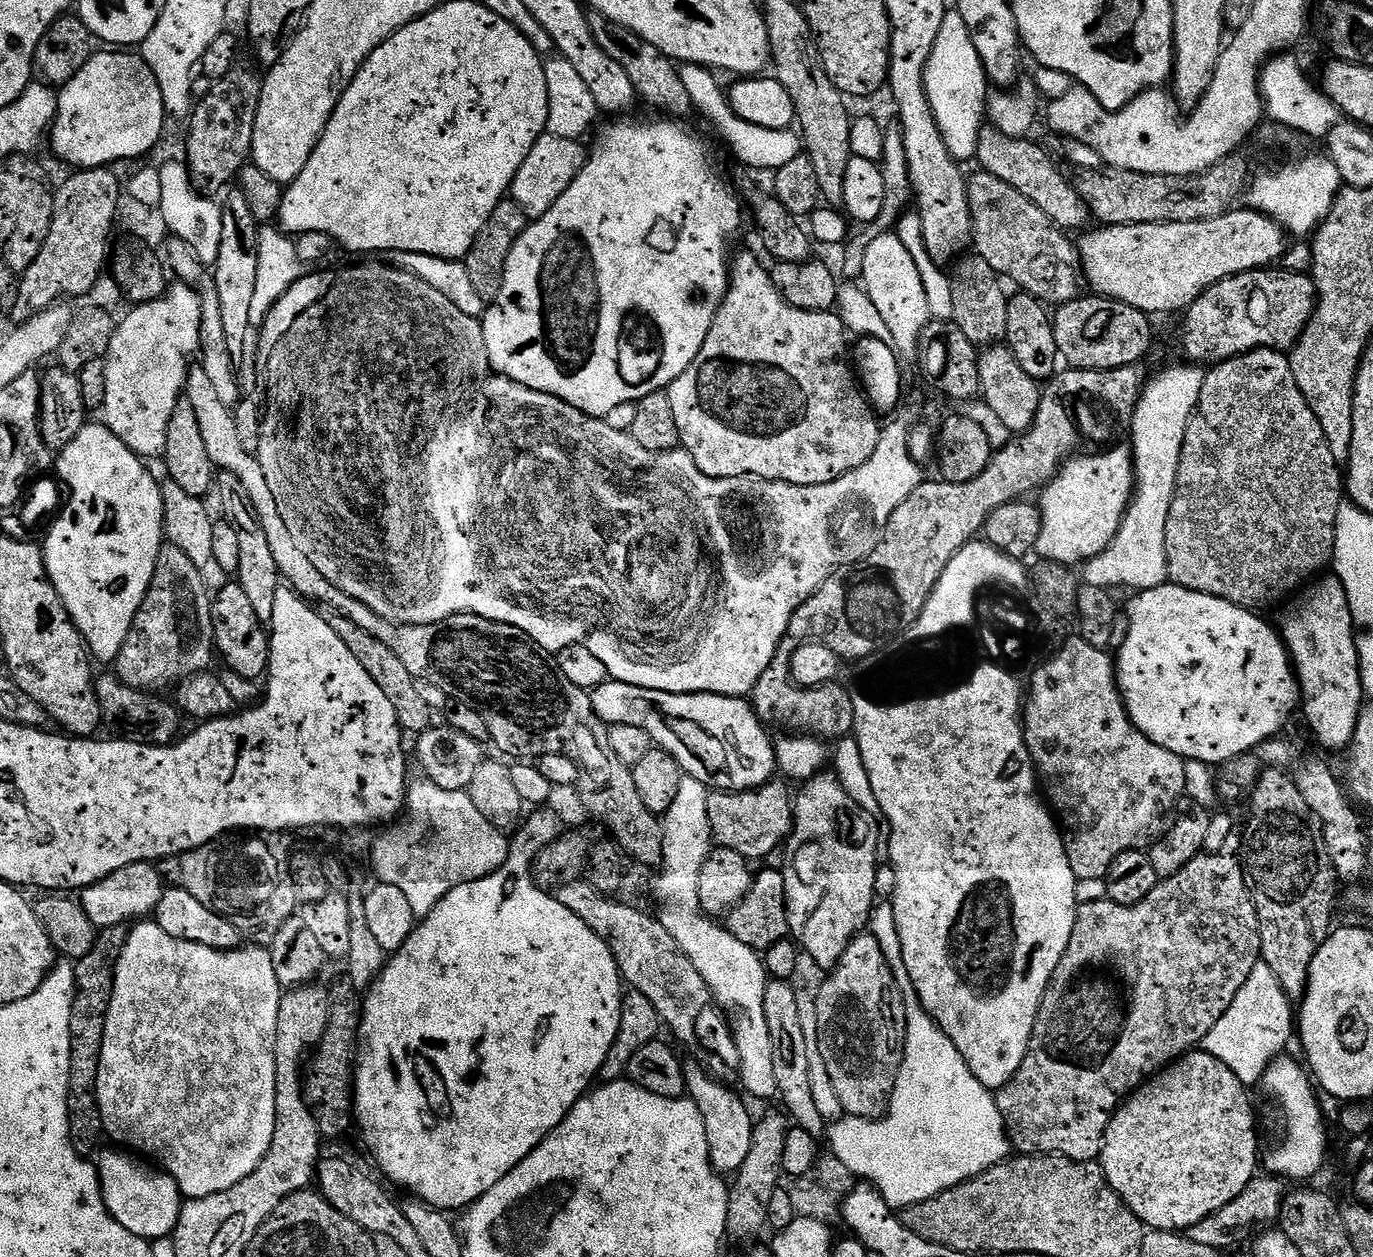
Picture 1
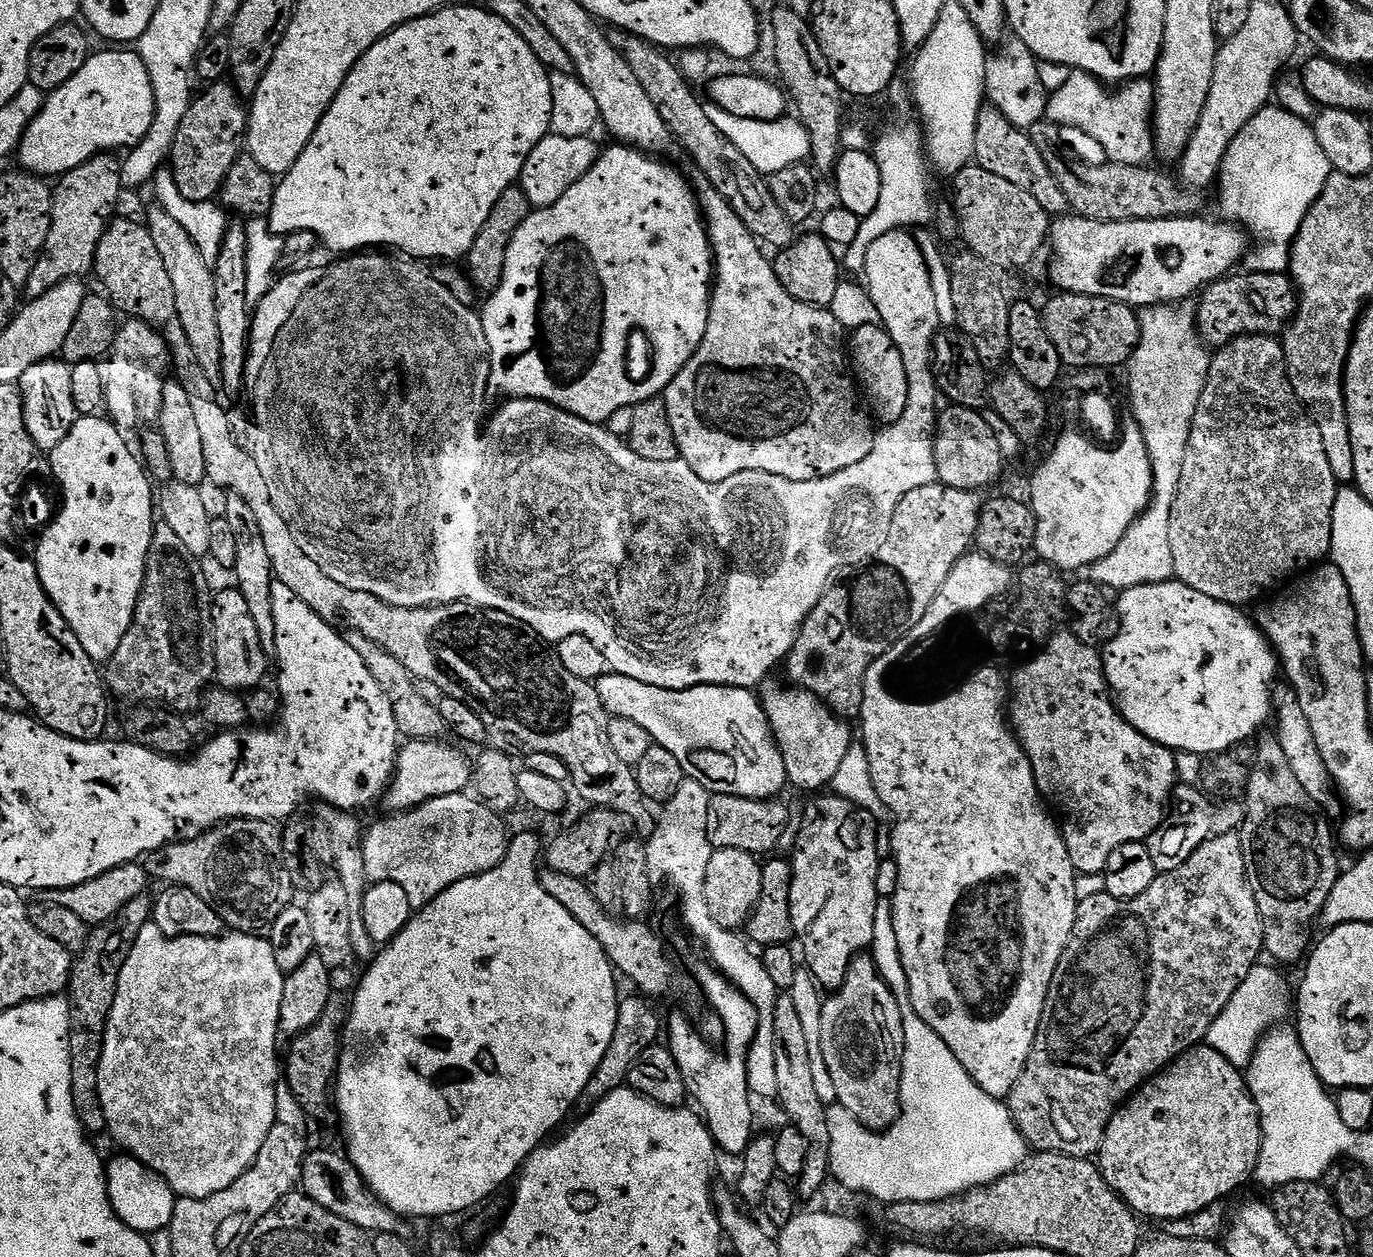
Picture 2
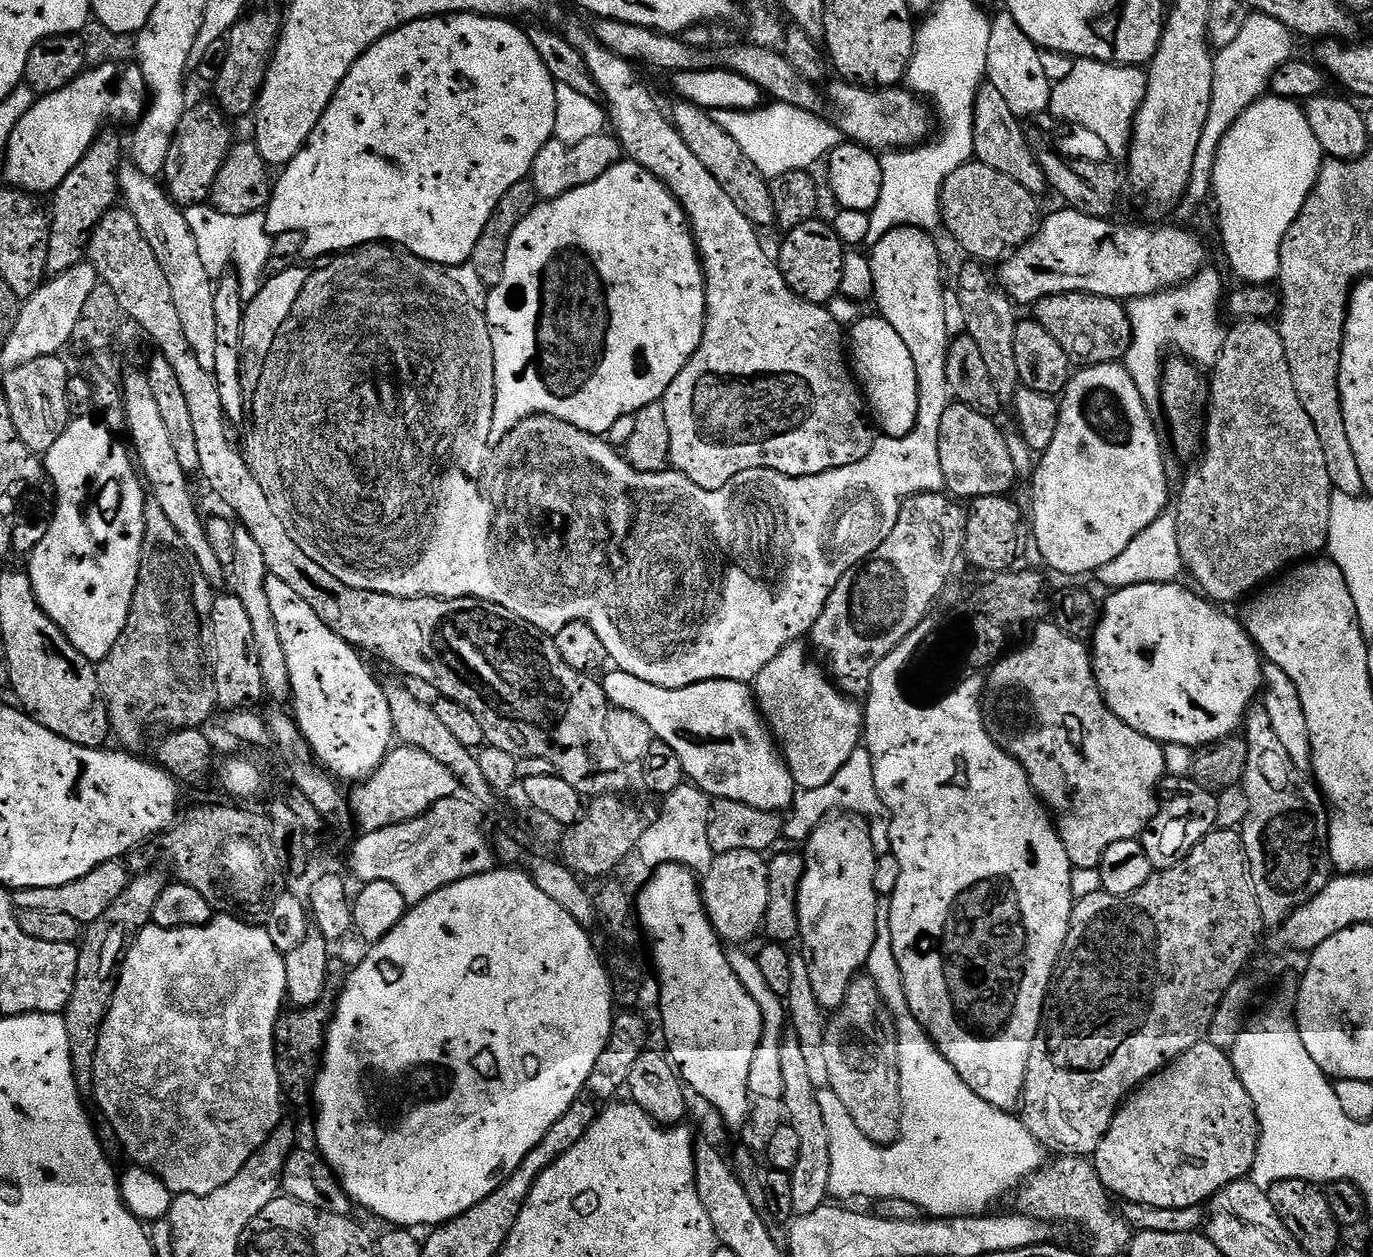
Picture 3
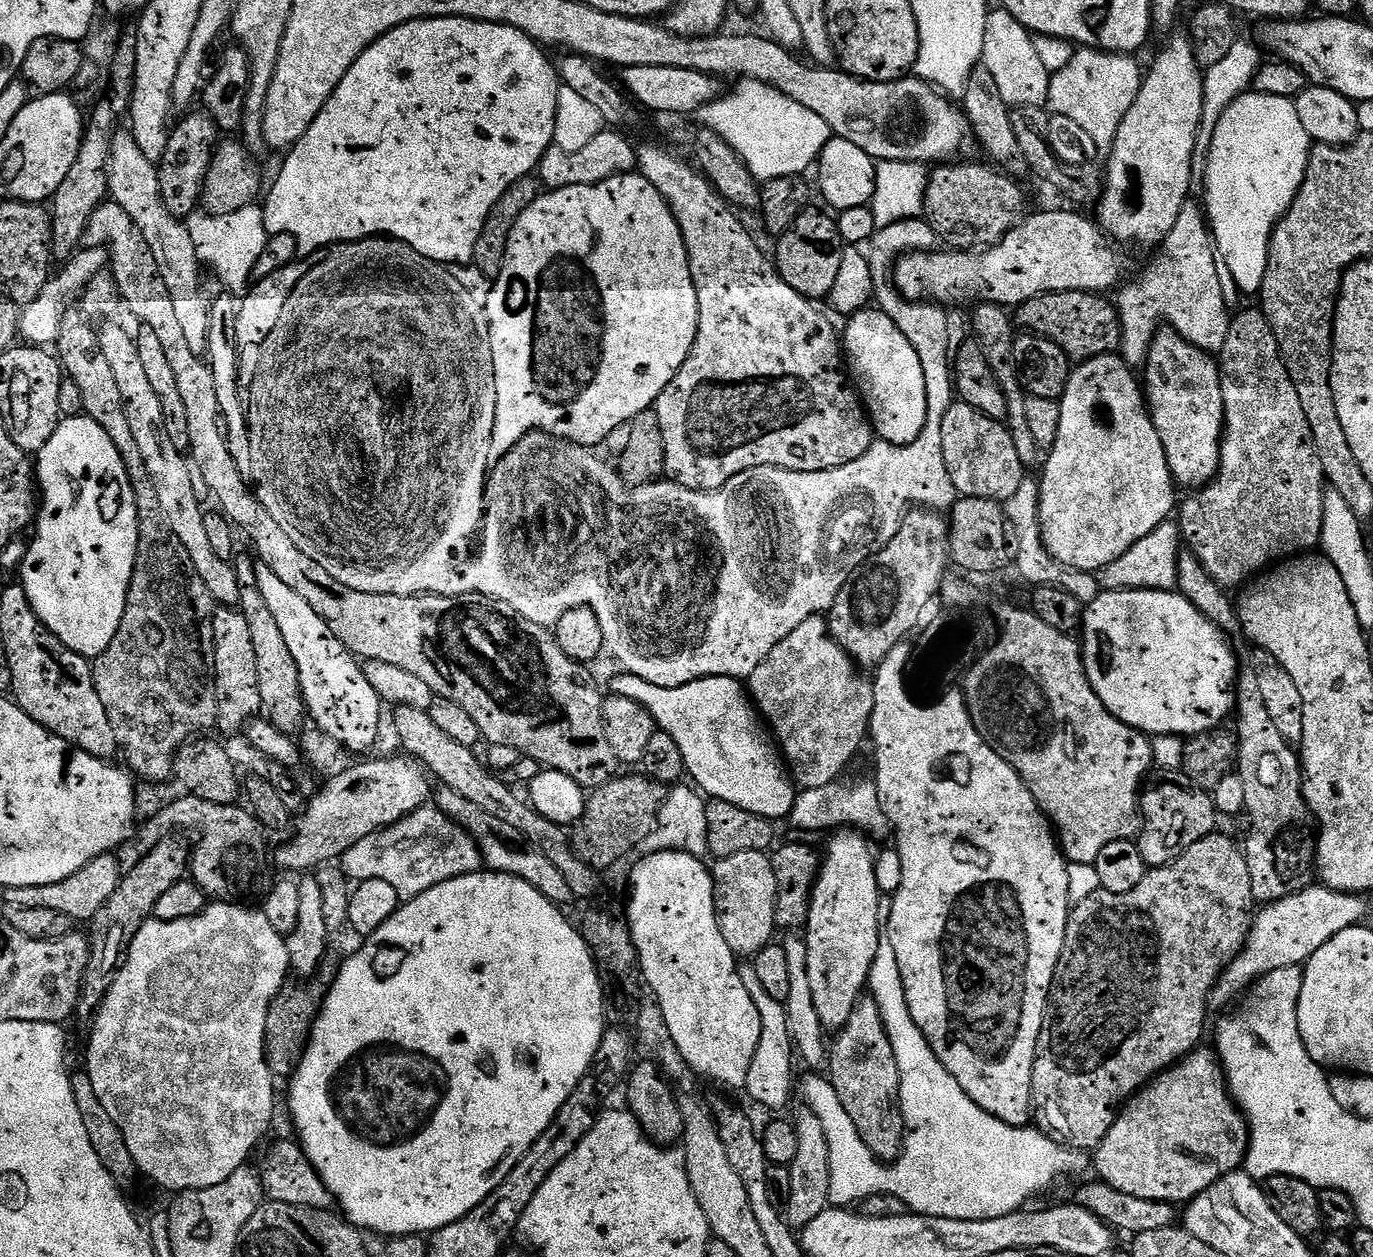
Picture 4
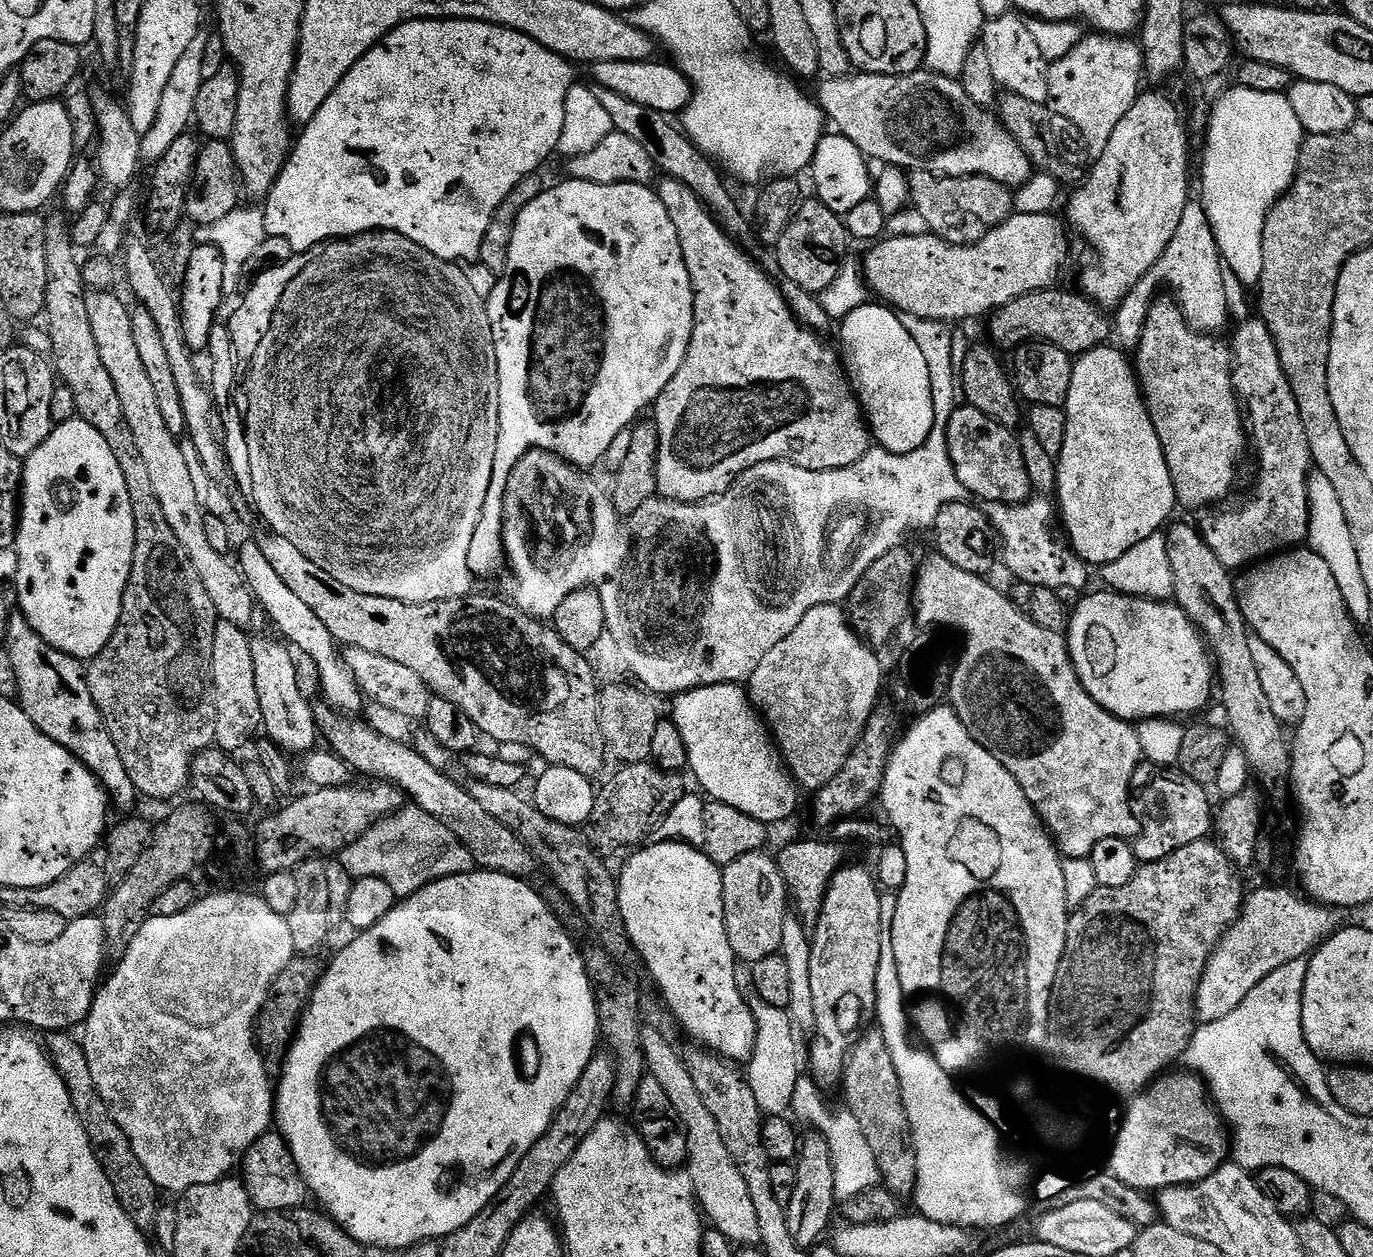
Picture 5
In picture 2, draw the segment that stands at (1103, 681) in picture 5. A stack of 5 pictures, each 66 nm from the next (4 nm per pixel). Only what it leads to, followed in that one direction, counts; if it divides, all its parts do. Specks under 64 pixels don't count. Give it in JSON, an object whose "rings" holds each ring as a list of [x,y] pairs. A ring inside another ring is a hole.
{"rings":[[[1175,578],[1161,584],[1143,584],[1133,588],[1123,589],[1118,596],[1118,619],[1120,629],[1103,645],[1102,659],[1104,661],[1104,679],[1108,681],[1108,687],[1116,701],[1120,713],[1146,738],[1150,738],[1155,744],[1161,744],[1163,748],[1171,748],[1173,752],[1193,752],[1202,758],[1214,756],[1218,752],[1225,752],[1231,748],[1251,741],[1251,736],[1263,726],[1269,723],[1274,712],[1274,685],[1278,676],[1278,657],[1263,632],[1256,627],[1255,619],[1251,615],[1243,616],[1241,609],[1235,604],[1218,602],[1214,598],[1206,598],[1206,594],[1198,594],[1198,590],[1190,590],[1181,580]]]}

